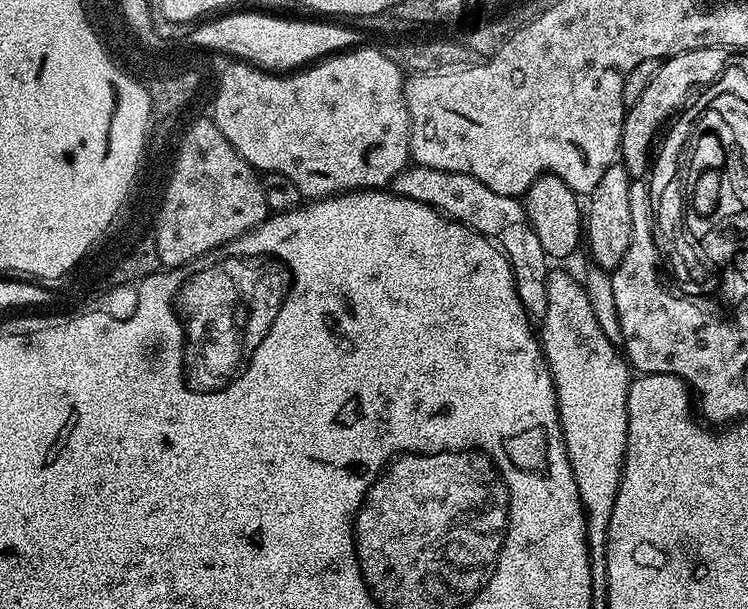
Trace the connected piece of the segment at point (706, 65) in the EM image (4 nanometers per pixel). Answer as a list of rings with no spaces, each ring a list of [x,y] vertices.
[[[695,48],[689,52],[680,52],[677,56],[667,57],[661,63],[658,74],[650,78],[650,86],[642,90],[642,98],[627,105],[624,114],[618,160],[628,171],[629,176],[644,178],[649,175],[650,165],[654,160],[654,145],[657,143],[656,131],[660,127],[663,129],[677,113],[687,108],[700,93],[711,88],[721,76],[725,75],[727,68],[724,67],[728,64],[728,56],[730,52],[727,48]]]

